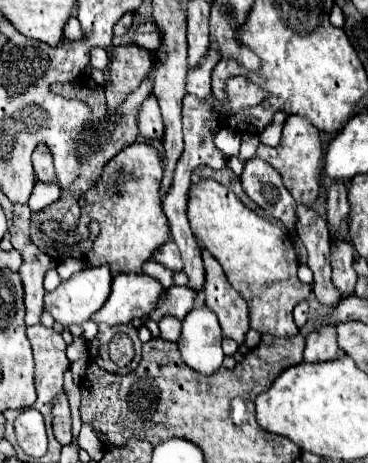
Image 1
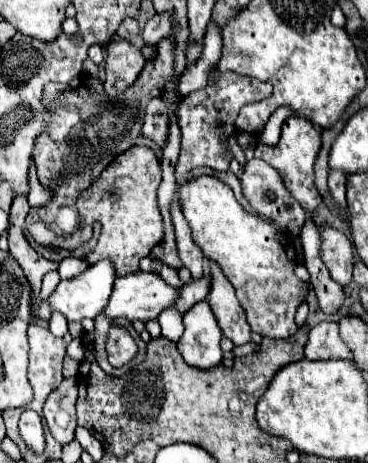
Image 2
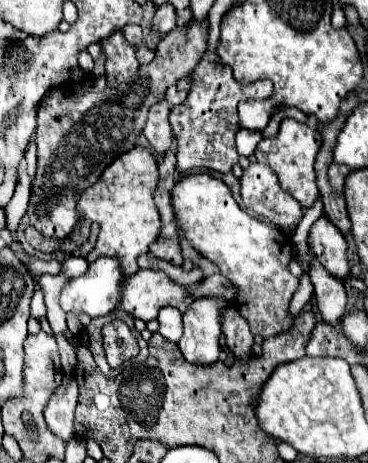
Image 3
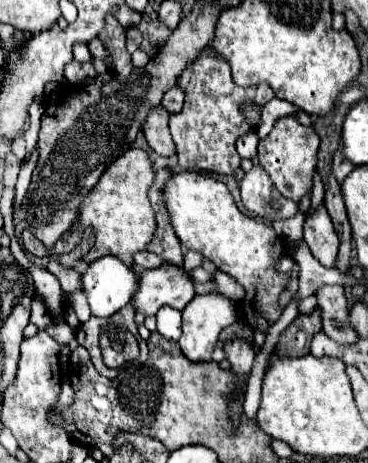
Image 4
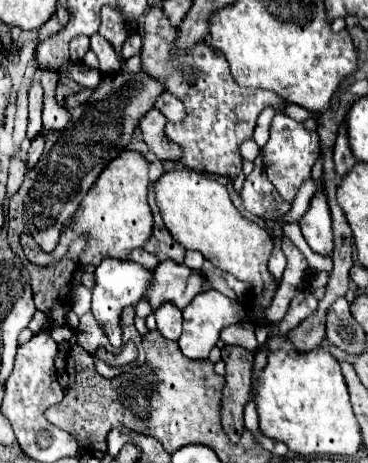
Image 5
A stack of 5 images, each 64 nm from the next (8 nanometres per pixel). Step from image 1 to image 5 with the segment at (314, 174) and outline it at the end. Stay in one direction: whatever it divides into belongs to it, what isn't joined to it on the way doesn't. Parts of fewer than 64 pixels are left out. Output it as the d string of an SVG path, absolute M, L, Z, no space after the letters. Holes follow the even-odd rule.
M284 114L274 116L274 120L270 124L270 140L262 148L262 162L264 162L264 172L266 172L268 180L274 184L274 188L278 190L278 194L284 200L288 200L288 202L294 200L300 186L310 178L310 170L312 170L314 162L318 160L318 154L320 154L320 140L318 140L316 132L306 130L300 122L288 118Z

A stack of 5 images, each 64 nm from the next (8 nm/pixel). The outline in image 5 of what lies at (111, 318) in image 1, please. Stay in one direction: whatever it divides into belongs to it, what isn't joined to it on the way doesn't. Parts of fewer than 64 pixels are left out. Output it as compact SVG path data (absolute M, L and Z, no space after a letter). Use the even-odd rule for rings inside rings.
M160 262L152 272L152 280L142 300L148 302L152 310L158 310L164 302L172 302L182 310L196 294L202 292L202 284L204 278L200 270L190 270L176 262Z

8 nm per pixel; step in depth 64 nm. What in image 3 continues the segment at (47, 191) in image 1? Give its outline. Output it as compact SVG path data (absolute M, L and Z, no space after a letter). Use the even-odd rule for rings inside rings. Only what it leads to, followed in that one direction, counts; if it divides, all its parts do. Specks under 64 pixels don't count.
M34 142L28 146L28 152L26 152L26 172L34 180L36 176L36 144Z

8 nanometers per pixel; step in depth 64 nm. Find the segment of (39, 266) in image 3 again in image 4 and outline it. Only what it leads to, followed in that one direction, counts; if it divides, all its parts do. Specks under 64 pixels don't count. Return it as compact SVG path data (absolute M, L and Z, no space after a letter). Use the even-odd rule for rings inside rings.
M55 260L50 261L50 264L46 266L46 270L59 279L61 288L65 293L72 293L80 289L82 275L75 270L66 268L66 266L58 264Z

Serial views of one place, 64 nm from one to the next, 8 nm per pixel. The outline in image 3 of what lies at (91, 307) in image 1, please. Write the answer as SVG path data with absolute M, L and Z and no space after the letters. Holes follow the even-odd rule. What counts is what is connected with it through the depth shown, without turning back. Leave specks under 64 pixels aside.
M100 258L88 266L88 272L64 284L60 306L66 314L104 316L112 312L120 296L120 266L112 258Z

